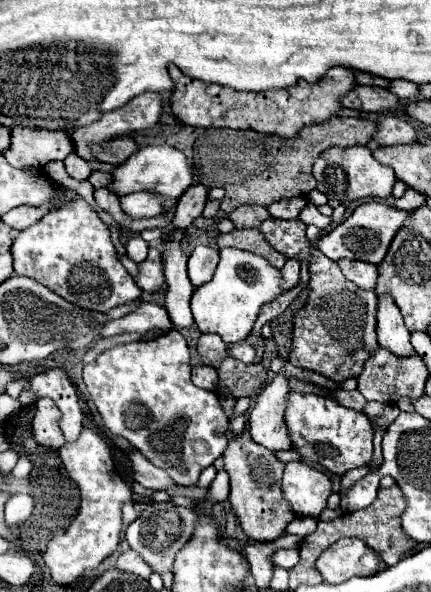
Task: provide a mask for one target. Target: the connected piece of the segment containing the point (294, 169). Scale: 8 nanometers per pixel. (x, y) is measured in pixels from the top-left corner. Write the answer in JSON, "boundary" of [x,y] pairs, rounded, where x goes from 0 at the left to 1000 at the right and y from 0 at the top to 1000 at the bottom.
{"boundary":[[[784,199],[770,209],[747,209],[742,216],[715,216],[687,233],[622,230],[589,220],[473,220],[455,243],[450,291],[459,307],[473,314],[515,314],[524,331],[515,334],[515,355],[543,358],[566,345],[626,348],[631,341],[687,331],[715,331],[733,318],[724,301],[729,270],[770,247],[849,247],[872,223],[872,209],[845,199]]]}

